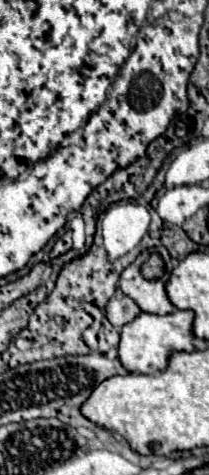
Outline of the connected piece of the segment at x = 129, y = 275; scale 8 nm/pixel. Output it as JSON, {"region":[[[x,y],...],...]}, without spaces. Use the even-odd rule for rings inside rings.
{"region":[[[154,247],[154,249],[148,249],[144,253],[140,253],[140,257],[122,271],[120,275],[120,289],[124,295],[128,295],[130,299],[136,301],[136,305],[144,311],[144,313],[156,313],[156,315],[166,315],[174,309],[174,305],[168,301],[166,297],[166,291],[164,291],[164,285],[166,285],[166,279],[168,279],[168,273],[170,273],[172,265],[170,265],[170,255],[166,251],[166,247]],[[156,251],[160,253],[160,257],[164,259],[166,263],[166,273],[164,277],[160,279],[154,279],[154,281],[148,281],[142,273],[140,273],[140,267],[142,263],[150,257],[150,253]]]}

